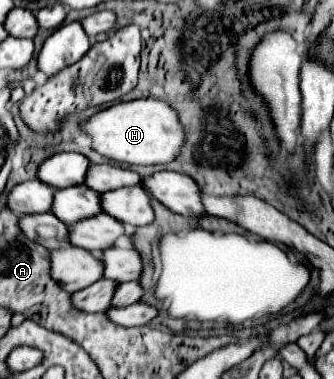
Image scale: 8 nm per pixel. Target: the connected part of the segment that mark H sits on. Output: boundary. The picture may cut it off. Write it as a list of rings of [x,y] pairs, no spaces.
[[[135,99],[127,103],[117,103],[109,109],[93,115],[83,131],[93,141],[93,149],[109,159],[129,165],[165,165],[179,157],[187,133],[179,123],[177,113],[165,101],[159,99]]]

